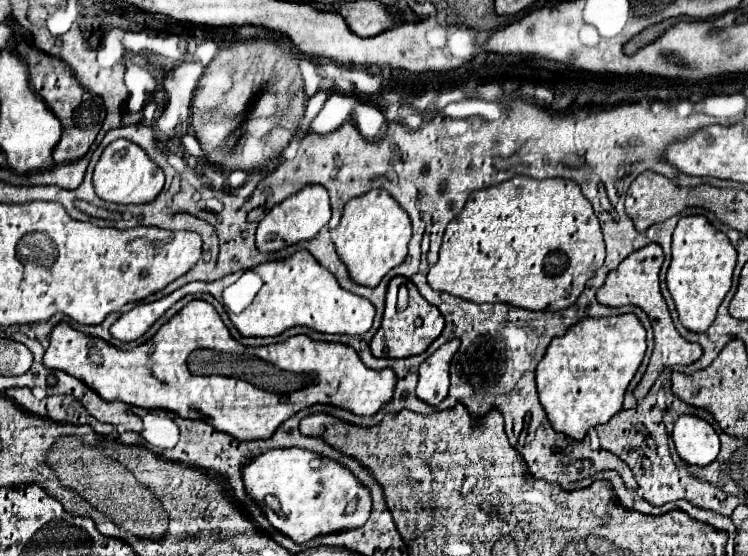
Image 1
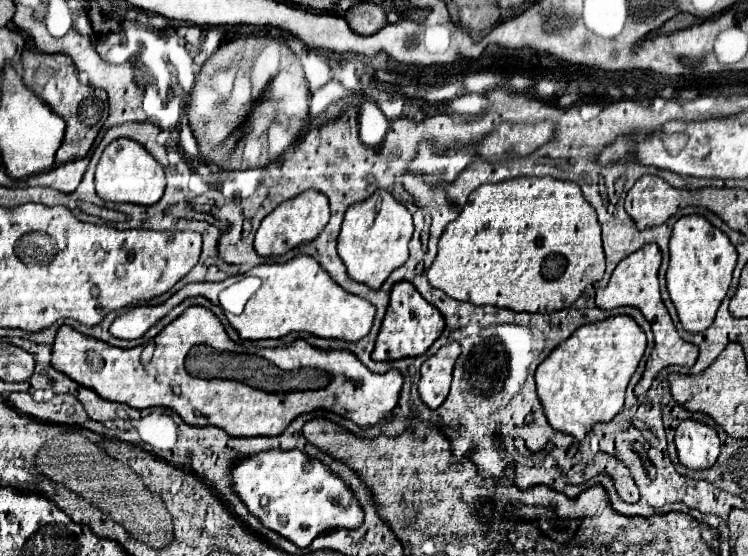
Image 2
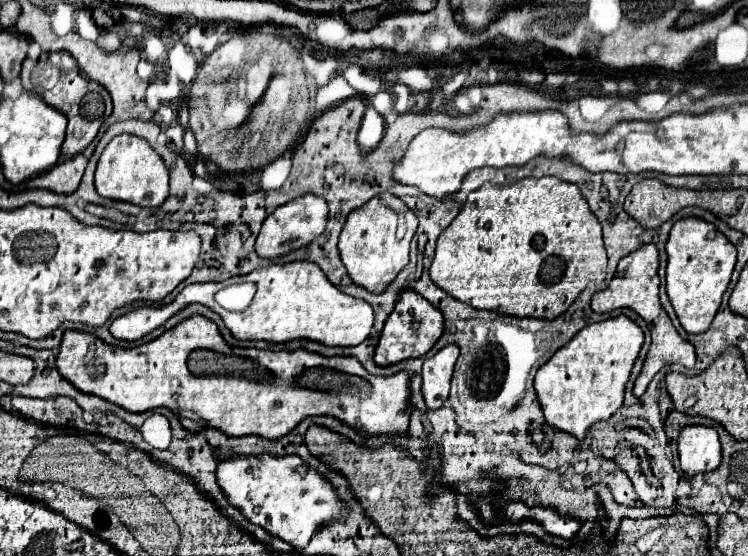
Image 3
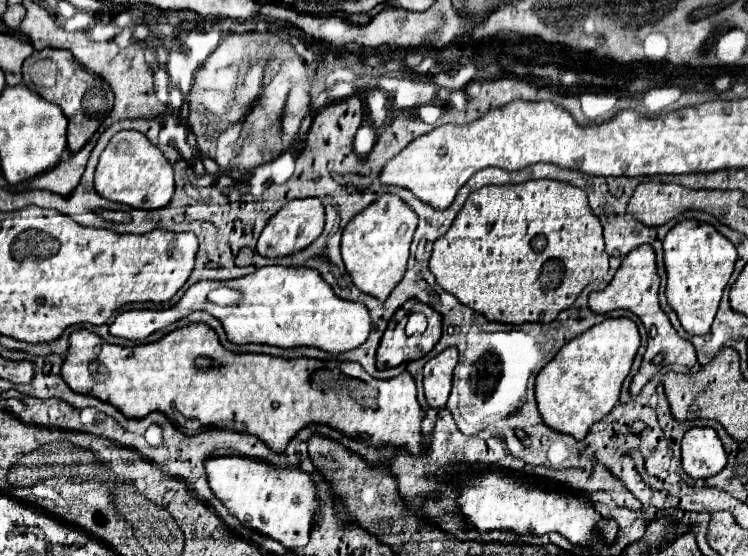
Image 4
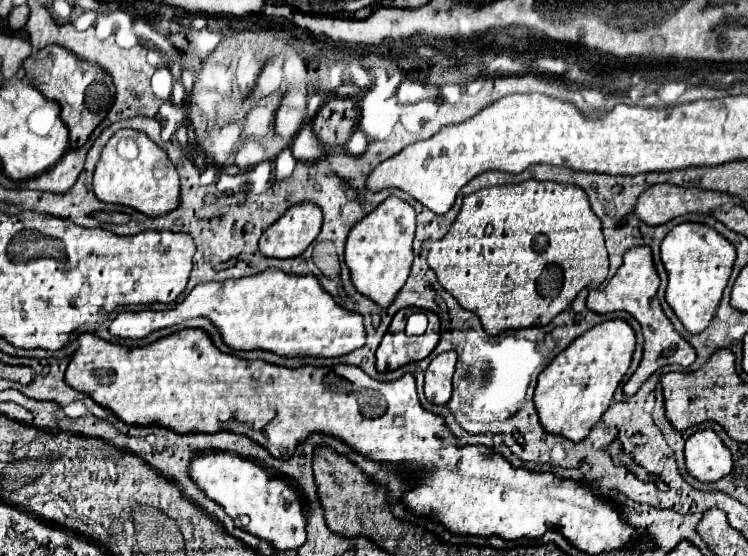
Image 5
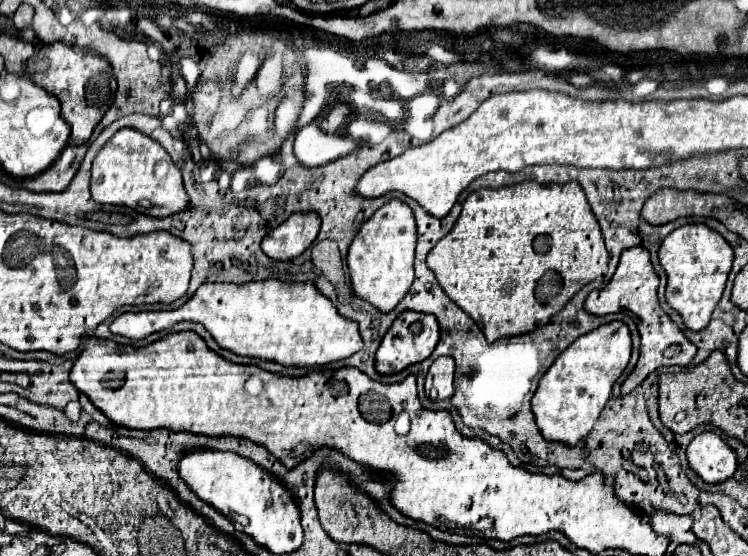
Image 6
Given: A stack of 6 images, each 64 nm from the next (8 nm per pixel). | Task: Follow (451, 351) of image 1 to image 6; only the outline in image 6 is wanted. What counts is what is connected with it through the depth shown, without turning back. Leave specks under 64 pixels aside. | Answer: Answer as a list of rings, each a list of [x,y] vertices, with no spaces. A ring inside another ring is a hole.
[[[440,356],[426,374],[426,396],[432,400],[448,400],[454,394],[454,358]]]

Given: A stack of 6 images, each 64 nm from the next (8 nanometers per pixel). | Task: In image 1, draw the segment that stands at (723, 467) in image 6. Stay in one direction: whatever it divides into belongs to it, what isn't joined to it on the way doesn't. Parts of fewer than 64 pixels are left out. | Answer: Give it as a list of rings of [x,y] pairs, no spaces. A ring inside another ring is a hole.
[[[680,416],[674,424],[672,440],[680,458],[688,464],[706,466],[720,452],[720,440],[716,430],[704,418],[698,416]]]

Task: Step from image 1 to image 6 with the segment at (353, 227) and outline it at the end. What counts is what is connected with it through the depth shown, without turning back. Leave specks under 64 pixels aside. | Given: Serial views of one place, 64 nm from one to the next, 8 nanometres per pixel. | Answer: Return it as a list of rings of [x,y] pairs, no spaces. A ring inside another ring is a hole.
[[[400,200],[386,202],[376,210],[358,230],[346,256],[350,282],[356,296],[364,298],[380,312],[390,312],[408,292],[414,280],[414,248],[416,248],[416,220],[408,204]]]

